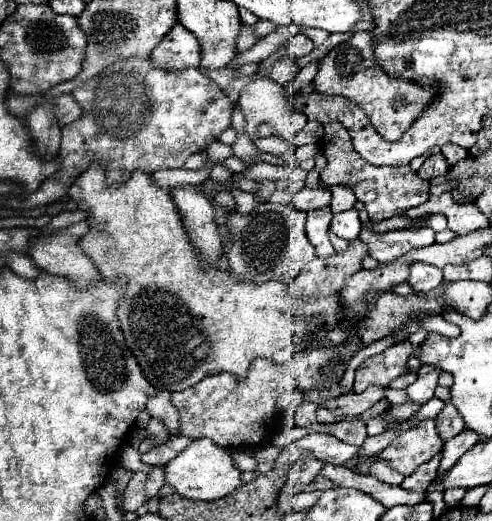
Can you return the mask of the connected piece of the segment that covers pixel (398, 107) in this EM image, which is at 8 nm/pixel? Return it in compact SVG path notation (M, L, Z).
M357 32L347 42L335 46L321 58L319 72L315 76L315 88L323 96L343 96L345 100L357 104L367 118L371 120L373 128L385 140L399 140L409 126L427 110L433 102L437 102L439 92L433 86L423 86L413 80L403 80L389 76L377 62L375 62L375 44L373 32Z

